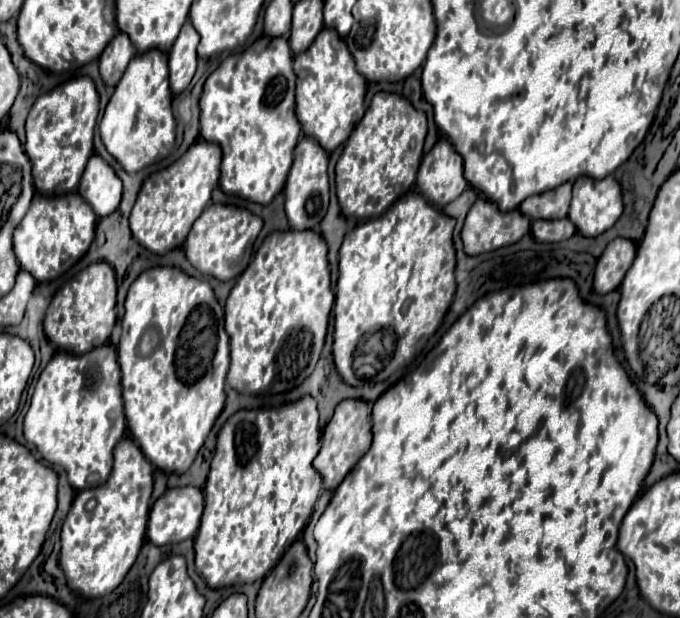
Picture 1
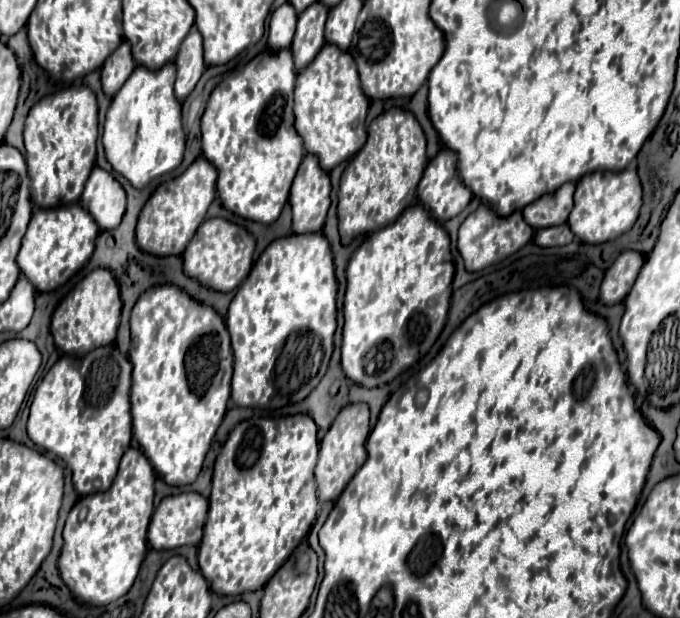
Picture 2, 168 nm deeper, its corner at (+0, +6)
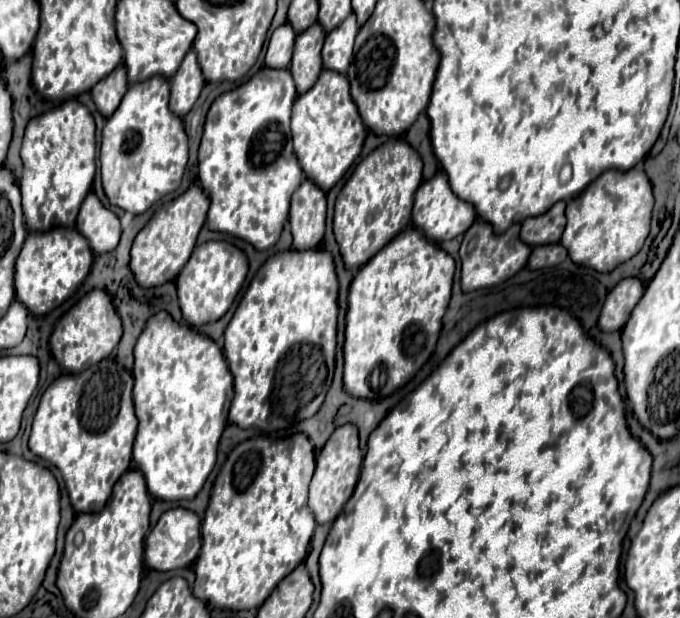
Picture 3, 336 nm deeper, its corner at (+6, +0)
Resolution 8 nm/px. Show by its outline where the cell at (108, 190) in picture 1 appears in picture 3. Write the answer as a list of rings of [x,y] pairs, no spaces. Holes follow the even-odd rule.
[[[90,192],[80,208],[76,228],[88,238],[94,254],[104,254],[116,248],[120,240],[120,220],[108,210],[94,192]]]

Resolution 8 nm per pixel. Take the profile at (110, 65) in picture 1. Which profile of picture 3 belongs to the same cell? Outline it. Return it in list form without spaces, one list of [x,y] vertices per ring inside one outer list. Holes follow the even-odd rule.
[[[122,64],[116,66],[106,78],[102,78],[92,88],[92,98],[102,116],[108,118],[108,114],[112,114],[112,110],[116,110],[126,88],[128,88],[128,76],[126,76],[126,68]]]

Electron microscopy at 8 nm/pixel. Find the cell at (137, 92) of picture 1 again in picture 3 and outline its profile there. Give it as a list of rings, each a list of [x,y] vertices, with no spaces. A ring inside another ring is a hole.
[[[148,78],[130,84],[116,112],[102,128],[100,174],[108,200],[126,212],[142,214],[156,200],[180,186],[188,162],[188,138],[182,118],[168,108],[170,82],[166,78]]]

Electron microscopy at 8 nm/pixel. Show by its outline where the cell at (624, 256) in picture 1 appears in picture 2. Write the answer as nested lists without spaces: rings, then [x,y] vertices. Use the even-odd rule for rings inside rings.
[[[622,252],[618,256],[618,260],[610,266],[610,270],[606,270],[606,276],[604,276],[602,286],[600,286],[600,300],[606,306],[620,304],[628,296],[634,280],[638,278],[642,264],[644,264],[642,254]]]

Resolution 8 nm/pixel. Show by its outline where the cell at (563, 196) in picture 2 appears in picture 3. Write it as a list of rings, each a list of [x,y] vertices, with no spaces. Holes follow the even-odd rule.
[[[560,200],[548,212],[544,212],[540,216],[526,218],[522,222],[520,238],[524,242],[528,242],[528,246],[560,242],[560,236],[562,236],[562,230],[564,230],[564,222],[566,222],[564,206],[566,206],[566,202]]]

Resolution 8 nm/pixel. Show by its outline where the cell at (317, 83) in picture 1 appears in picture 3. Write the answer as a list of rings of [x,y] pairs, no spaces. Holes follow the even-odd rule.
[[[324,68],[316,86],[300,94],[292,106],[292,144],[306,178],[316,182],[322,190],[330,190],[358,158],[364,138],[366,128],[350,98],[346,74]]]

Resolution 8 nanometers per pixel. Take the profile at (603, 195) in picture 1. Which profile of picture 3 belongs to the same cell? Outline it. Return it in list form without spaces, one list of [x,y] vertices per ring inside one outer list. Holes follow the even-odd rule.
[[[642,164],[620,172],[608,170],[586,186],[576,198],[566,204],[566,228],[560,244],[568,250],[576,264],[590,266],[598,272],[608,272],[616,264],[632,258],[648,236],[652,216],[652,186]]]

